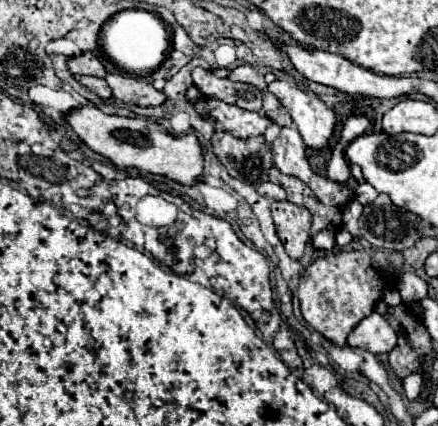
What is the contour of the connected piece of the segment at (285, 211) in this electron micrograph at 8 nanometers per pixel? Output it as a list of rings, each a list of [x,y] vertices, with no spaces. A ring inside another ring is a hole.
[[[273,201],[271,215],[277,225],[277,235],[283,241],[289,257],[301,259],[309,241],[309,229],[313,219],[309,209],[289,201]]]

